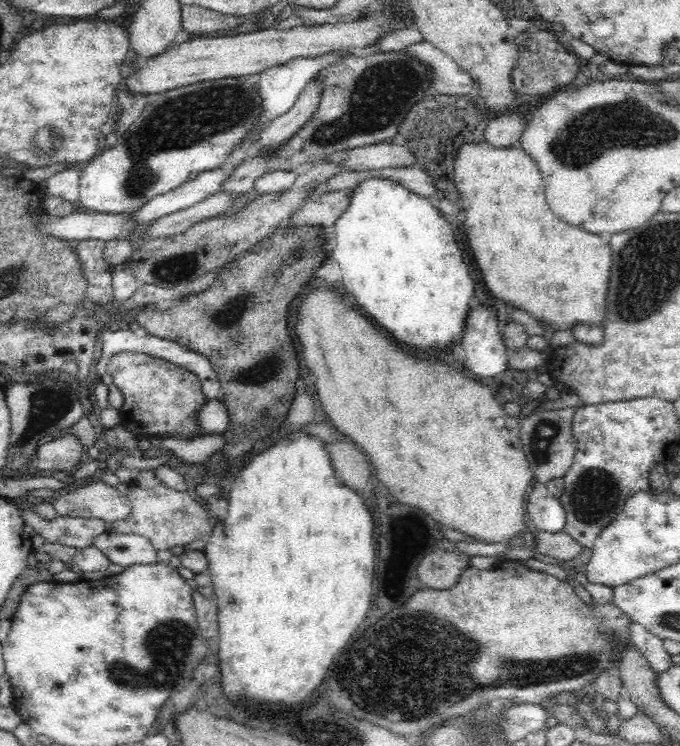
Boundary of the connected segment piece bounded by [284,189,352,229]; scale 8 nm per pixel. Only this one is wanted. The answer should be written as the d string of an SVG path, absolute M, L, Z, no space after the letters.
M334 190L320 193L306 201L305 205L292 213L286 225L322 225L323 229L333 226L338 217L348 208L352 190Z

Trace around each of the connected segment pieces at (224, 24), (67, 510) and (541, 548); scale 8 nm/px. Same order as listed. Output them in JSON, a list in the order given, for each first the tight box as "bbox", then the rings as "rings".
[{"bbox":[181,5,246,34],"rings":[[[198,5],[181,6],[181,30],[191,34],[213,34],[240,26],[246,16],[215,14]]]},{"bbox":[49,480,130,524],"rings":[[[103,480],[80,486],[66,496],[59,493],[49,501],[58,517],[96,518],[110,524],[130,516],[126,496]]]},{"bbox":[532,530,582,561],"rings":[[[538,530],[532,533],[534,537],[534,553],[549,556],[558,561],[570,561],[578,558],[582,552],[582,545],[572,537],[560,532],[548,533]]]}]

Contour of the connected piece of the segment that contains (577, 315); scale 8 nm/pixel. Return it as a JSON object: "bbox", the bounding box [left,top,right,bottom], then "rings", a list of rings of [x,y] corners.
{"bbox":[454,141,612,331],"rings":[[[486,141],[464,143],[455,154],[454,183],[466,210],[464,228],[474,248],[476,264],[486,288],[500,300],[526,310],[548,331],[570,330],[586,324],[603,327],[607,318],[608,281],[612,256],[599,235],[568,224],[559,218],[545,199],[545,183],[536,164],[524,149],[496,148]]]}

